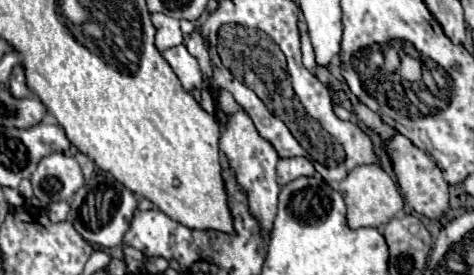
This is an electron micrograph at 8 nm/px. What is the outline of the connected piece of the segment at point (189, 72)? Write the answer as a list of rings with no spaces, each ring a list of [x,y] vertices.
[[[176,45],[176,47],[172,47],[172,49],[166,49],[166,51],[162,53],[162,57],[170,63],[170,67],[172,67],[174,73],[178,75],[178,79],[182,81],[182,85],[184,85],[186,91],[200,89],[202,75],[200,75],[198,61],[188,53],[188,49],[186,49],[184,45]]]

